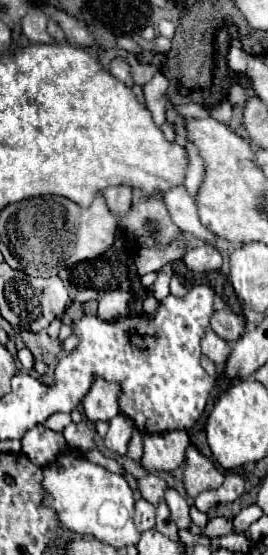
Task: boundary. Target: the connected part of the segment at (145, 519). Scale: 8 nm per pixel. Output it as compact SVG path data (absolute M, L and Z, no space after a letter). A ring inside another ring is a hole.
M138 500L138 502L136 502L134 524L136 524L138 532L146 532L146 530L154 528L154 516L156 516L154 504L150 504L150 502L146 502L146 500Z

